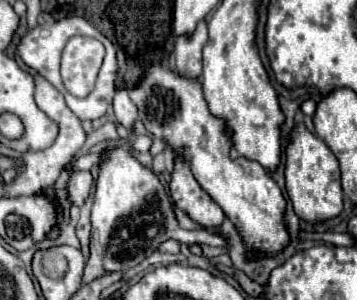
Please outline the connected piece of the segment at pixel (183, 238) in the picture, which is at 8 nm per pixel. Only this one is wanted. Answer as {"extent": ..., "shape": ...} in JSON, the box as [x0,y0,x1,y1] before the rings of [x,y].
{"extent":[83,146,225,284],"shape":[[[115,146],[115,148],[105,148],[101,152],[103,162],[99,164],[99,176],[95,180],[95,212],[91,208],[91,258],[87,260],[85,272],[83,272],[83,284],[89,284],[91,280],[99,278],[105,270],[129,270],[137,264],[141,264],[145,258],[149,258],[159,244],[165,240],[179,240],[185,244],[209,244],[209,246],[225,246],[225,240],[217,232],[209,230],[183,230],[177,224],[175,212],[171,208],[169,196],[165,192],[165,186],[157,178],[157,174],[143,166],[127,148]]]}

